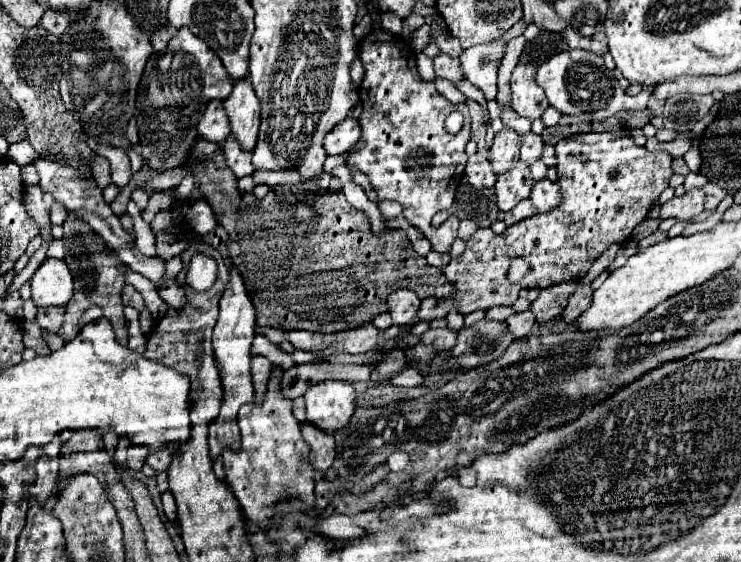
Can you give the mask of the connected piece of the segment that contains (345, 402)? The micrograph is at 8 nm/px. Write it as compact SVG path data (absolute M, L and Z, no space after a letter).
M345 380L311 384L303 398L307 404L307 422L325 432L343 428L355 410L355 390L353 384Z

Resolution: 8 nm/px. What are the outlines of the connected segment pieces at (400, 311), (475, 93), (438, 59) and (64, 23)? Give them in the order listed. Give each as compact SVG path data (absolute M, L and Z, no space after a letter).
M399 288L399 290L391 292L387 298L387 306L389 306L389 314L391 314L393 322L401 324L401 326L415 324L419 302L421 300L417 298L417 294L407 288Z
M467 79L459 81L457 88L470 100L486 107L487 101L483 95L483 92L471 84Z
M439 54L433 58L433 68L435 68L435 74L439 78L447 78L451 82L457 82L463 78L461 74L461 68L459 68L459 60L457 58L451 58L447 54Z
M47 10L41 18L41 26L49 32L57 32L57 36L63 34L63 30L69 26L69 14L65 12L55 12L55 10Z

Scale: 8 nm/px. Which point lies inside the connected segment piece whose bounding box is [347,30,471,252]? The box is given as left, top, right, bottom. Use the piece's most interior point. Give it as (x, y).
(409, 157)

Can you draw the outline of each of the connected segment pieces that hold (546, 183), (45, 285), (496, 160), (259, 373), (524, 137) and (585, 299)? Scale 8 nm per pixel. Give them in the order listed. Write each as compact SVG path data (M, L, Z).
M549 178L535 180L535 182L533 182L533 190L531 190L529 200L533 202L533 206L535 206L539 212L553 210L553 208L559 206L559 202L561 202L559 186L557 186L555 182L551 182Z
M47 258L31 278L35 306L65 306L73 296L73 278L65 260Z
M511 128L497 132L493 146L489 148L489 158L497 176L509 172L519 162L519 134Z
M253 356L251 358L251 376L253 376L253 384L255 384L255 396L257 400L263 398L263 392L267 388L267 378L271 372L271 362L265 356Z
M533 132L521 134L521 160L523 162L529 164L529 162L541 158L541 152L543 152L543 140L541 140L541 136L537 136Z
M579 284L579 286L575 288L575 292L569 296L569 302L567 302L567 306L565 306L561 318L563 318L565 322L569 322L569 324L575 322L575 318L581 316L581 314L589 308L591 294L593 294L591 286L587 286L587 284Z

